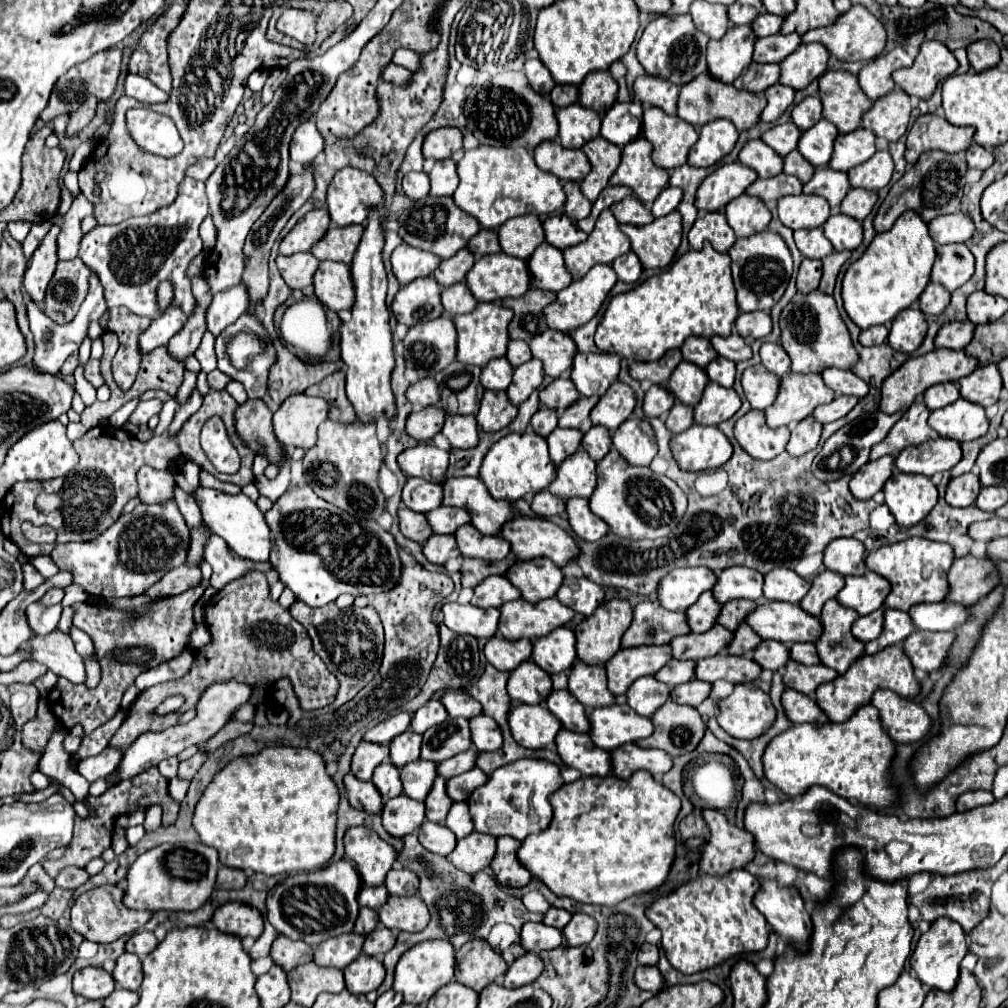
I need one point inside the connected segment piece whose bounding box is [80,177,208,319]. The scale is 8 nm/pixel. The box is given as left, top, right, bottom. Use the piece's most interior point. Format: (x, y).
(131, 259)

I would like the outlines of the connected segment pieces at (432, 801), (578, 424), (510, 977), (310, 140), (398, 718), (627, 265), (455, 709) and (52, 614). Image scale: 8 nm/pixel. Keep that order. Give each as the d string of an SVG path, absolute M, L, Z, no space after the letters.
M438 777L434 781L432 791L426 797L426 819L432 823L444 823L448 809L452 807L452 799L446 793L446 779Z
M582 397L580 401L576 401L574 405L570 405L562 415L560 415L560 427L568 427L568 429L578 429L582 433L586 433L592 427L590 421L590 411L592 407L598 403L598 397Z
M526 953L522 957L518 957L510 969L506 971L504 975L504 987L522 987L522 985L528 985L528 983L534 983L540 973L544 971L544 963L538 955L534 953Z
M314 121L302 123L290 143L290 159L308 167L324 151L324 139L316 129Z
M398 713L382 723L378 723L374 729L368 729L366 735L364 735L364 741L370 741L370 743L390 743L396 735L404 733L408 727L410 727L410 715L408 713Z
M626 253L622 257L618 257L614 263L612 263L612 269L616 271L618 279L624 281L624 283L634 283L638 281L640 273L642 273L642 263L640 259L636 257L636 253Z
M446 691L440 699L450 717L466 717L472 719L482 713L482 705L466 691Z
M32 603L26 611L28 623L30 623L30 627L36 635L52 633L58 627L60 613L62 613L62 605L46 607L46 605L40 605L40 603Z

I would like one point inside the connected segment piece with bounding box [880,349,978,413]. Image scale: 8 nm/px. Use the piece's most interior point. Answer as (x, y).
(918, 373)

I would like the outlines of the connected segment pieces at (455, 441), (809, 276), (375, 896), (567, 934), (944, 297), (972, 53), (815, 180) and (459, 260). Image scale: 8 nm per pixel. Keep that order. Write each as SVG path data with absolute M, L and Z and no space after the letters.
M448 415L442 435L454 449L472 449L478 445L478 423L474 415Z
M802 259L800 271L798 271L798 279L796 279L796 287L800 293L812 293L814 289L818 289L822 277L822 261L816 259Z
M384 885L378 887L362 887L360 895L358 895L360 907L370 907L370 909L380 909L380 905L384 905L388 901L388 889Z
M576 913L572 915L572 921L562 929L564 933L564 941L568 945L584 945L588 941L592 941L594 933L596 933L596 919Z
M928 283L920 295L920 311L926 315L940 315L950 303L950 293L940 283Z
M974 41L972 45L966 47L968 53L968 61L974 67L974 71L984 71L984 69L992 69L1000 63L1000 49L994 41Z
M830 167L816 169L814 177L804 185L804 193L814 193L814 195L826 197L832 207L832 213L838 211L838 205L842 203L848 189L850 189L848 175L844 171L832 171Z
M460 249L454 257L442 261L442 265L434 271L434 279L438 281L438 285L442 285L442 289L446 289L454 283L464 281L472 265L474 265L474 255L468 249Z

